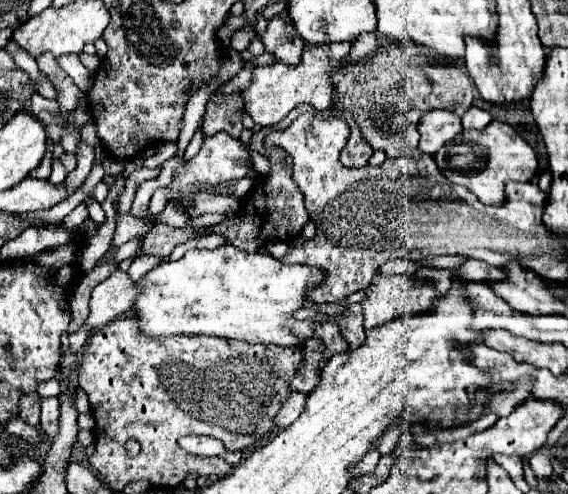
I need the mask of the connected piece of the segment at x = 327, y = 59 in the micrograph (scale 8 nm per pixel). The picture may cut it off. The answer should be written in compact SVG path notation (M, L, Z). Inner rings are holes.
M353 41L343 43L325 43L325 45L305 45L303 57L299 65L287 65L277 61L269 67L257 67L253 71L253 81L249 89L243 91L245 111L253 117L257 125L275 125L279 123L291 109L301 103L311 103L315 109L327 109L333 105L335 99L335 85L333 85L333 71L343 65L347 59Z

